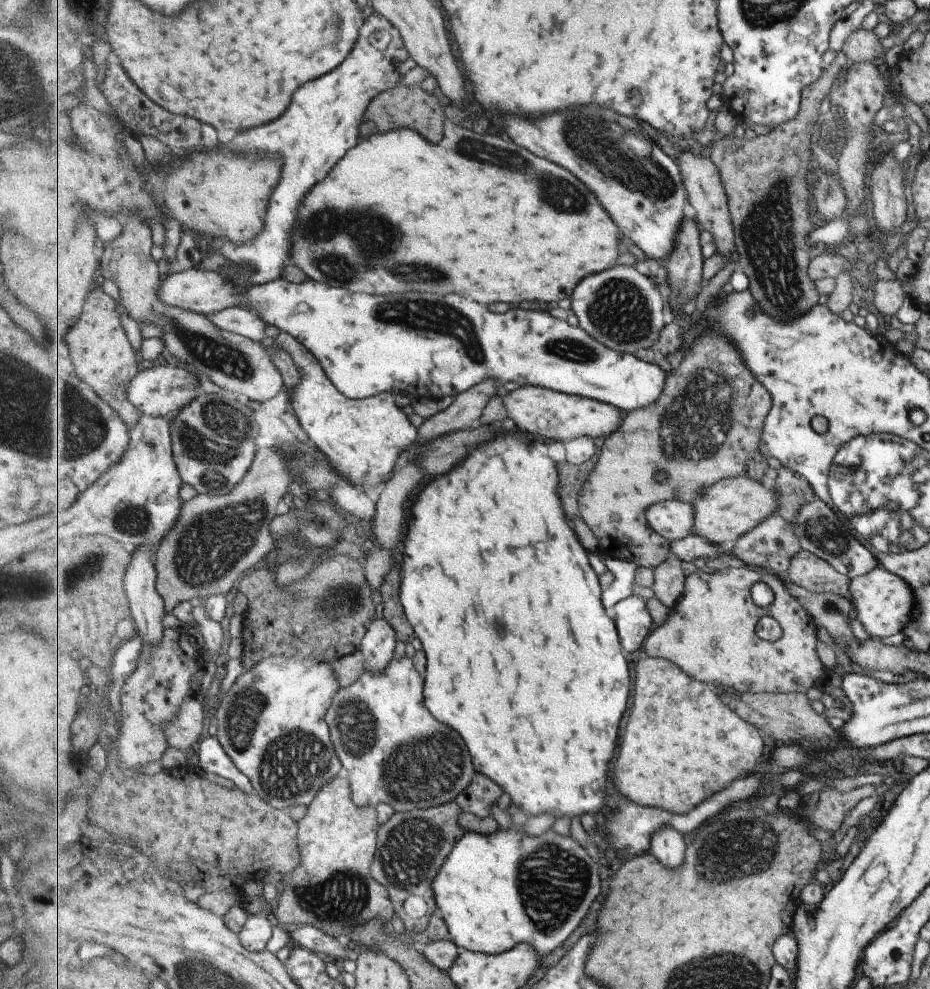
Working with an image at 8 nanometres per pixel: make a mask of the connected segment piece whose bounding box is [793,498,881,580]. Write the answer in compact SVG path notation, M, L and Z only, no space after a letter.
M814 498L810 504L806 504L802 508L802 512L798 514L793 526L794 532L798 534L804 549L828 562L834 570L837 570L842 576L848 576L850 580L864 576L864 574L872 572L874 568L881 566L875 554L854 533L854 530L850 528L846 520L832 510L823 500Z

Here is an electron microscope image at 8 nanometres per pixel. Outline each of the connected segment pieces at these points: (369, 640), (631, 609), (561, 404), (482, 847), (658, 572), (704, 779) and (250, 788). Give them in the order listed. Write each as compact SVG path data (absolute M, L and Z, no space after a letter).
M383 615L378 616L376 622L372 623L361 649L366 666L372 668L376 674L386 672L396 656L398 639L396 628Z
M637 594L620 602L613 617L619 623L621 641L628 652L640 650L654 630L654 618L648 610L648 602Z
M528 385L511 392L505 400L507 412L522 430L540 434L550 441L570 442L578 438L610 438L624 426L624 411L618 406L593 398L557 391L544 386Z
M524 824L513 825L512 828L502 829L498 827L496 832L492 834L482 834L475 831L469 831L464 838L460 838L450 858L448 858L444 868L436 882L434 882L434 892L436 892L436 902L438 902L439 914L444 917L444 920L448 923L450 927L451 935L453 936L453 941L458 944L459 947L463 949L468 949L470 951L483 952L491 955L501 955L511 950L516 949L516 946L520 944L530 944L532 948L538 950L538 954L542 958L550 956L554 950L558 950L576 930L578 926L584 922L584 918L590 914L590 908L594 906L594 902L600 898L602 894L602 874L600 874L600 866L598 862L588 854L588 850L574 842L570 836L560 836L556 834L554 830L552 832L546 832L544 836L540 838L532 838L532 836L524 836Z
M672 555L674 556L669 557L662 566L654 571L656 578L655 594L671 611L684 596L691 571L691 567L678 555Z
M648 657L647 659L641 659L637 663L638 668L638 682L636 682L636 698L634 698L634 710L632 710L632 718L630 718L630 724L628 724L628 730L626 730L626 736L624 736L624 746L620 746L620 762L616 762L616 778L618 778L618 786L620 790L630 796L632 800L644 804L644 806L662 806L670 812L676 814L690 814L695 808L698 808L700 804L704 804L708 798L714 796L714 792L720 792L720 790L726 790L730 788L736 780L740 780L740 776L744 776L746 772L752 774L756 772L762 756L764 756L764 750L766 750L766 742L762 738L762 732L760 732L759 726L754 726L751 722L746 722L744 717L736 710L732 710L723 698L718 696L718 689L702 682L699 679L692 678L687 671L683 669L676 662L668 660L667 658L660 657Z
M214 727L205 731L196 753L199 755L201 770L233 780L246 794L257 794L252 780L236 766L228 751L222 746Z

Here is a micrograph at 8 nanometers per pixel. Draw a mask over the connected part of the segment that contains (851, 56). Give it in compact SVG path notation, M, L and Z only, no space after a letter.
M866 29L852 32L842 44L841 50L846 54L850 65L853 63L860 64L861 62L872 63L877 58L884 61L887 52L876 33Z

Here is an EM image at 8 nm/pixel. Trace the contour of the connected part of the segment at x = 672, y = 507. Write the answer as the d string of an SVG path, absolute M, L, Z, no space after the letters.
M674 499L654 504L648 512L648 524L672 543L695 534L696 506Z

